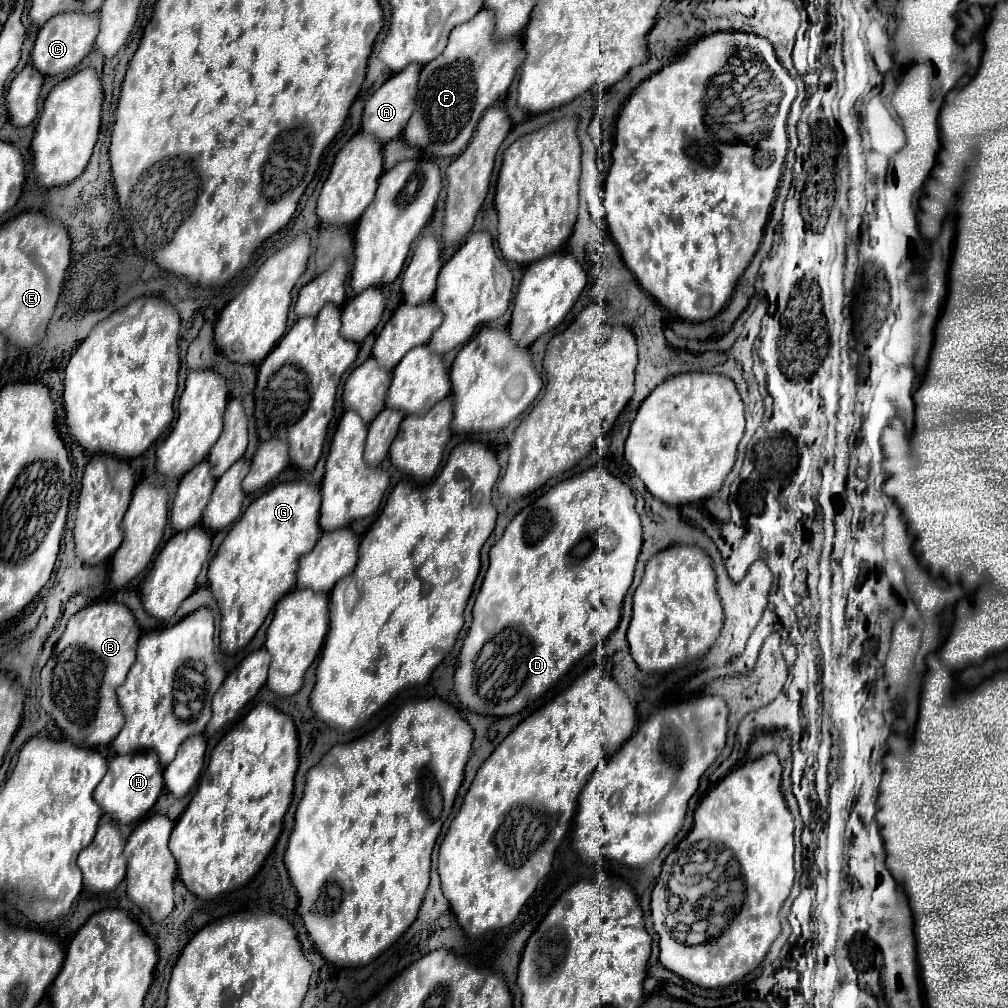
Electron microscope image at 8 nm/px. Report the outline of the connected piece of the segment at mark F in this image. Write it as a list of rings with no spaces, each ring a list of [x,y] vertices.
[[[486,9],[478,11],[468,23],[454,27],[444,53],[420,71],[416,109],[402,131],[404,141],[436,157],[460,155],[480,115],[506,95],[522,61],[524,49],[518,37],[502,43],[492,41],[492,13]]]

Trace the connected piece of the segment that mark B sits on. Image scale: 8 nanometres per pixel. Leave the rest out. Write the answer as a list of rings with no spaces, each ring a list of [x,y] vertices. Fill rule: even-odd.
[[[98,601],[70,617],[64,635],[42,669],[40,705],[76,747],[110,743],[124,727],[116,689],[124,683],[136,659],[140,629],[132,611],[116,601]]]

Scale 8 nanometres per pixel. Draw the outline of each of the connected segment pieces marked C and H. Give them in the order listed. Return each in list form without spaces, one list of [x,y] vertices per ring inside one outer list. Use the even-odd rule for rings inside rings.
[[[60,13],[52,17],[40,31],[32,49],[32,65],[42,75],[58,75],[74,69],[92,49],[98,33],[98,15],[86,13]]]
[[[154,751],[134,753],[134,755],[116,755],[108,765],[108,773],[94,789],[94,799],[102,807],[104,813],[114,817],[118,823],[126,825],[126,823],[136,823],[146,817],[146,813],[156,803],[162,787],[164,787],[162,767]]]

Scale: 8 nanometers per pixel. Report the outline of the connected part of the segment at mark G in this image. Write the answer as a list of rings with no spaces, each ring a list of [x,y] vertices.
[[[288,481],[272,487],[264,495],[260,495],[256,501],[250,503],[250,507],[244,511],[240,521],[230,529],[222,545],[218,547],[216,555],[210,561],[208,567],[208,587],[220,607],[220,649],[222,653],[232,653],[250,643],[254,633],[264,623],[266,615],[272,611],[272,607],[294,589],[296,585],[296,565],[298,559],[306,553],[310,553],[316,545],[316,541],[322,535],[322,529],[318,525],[320,517],[320,487],[302,483],[302,481]]]

